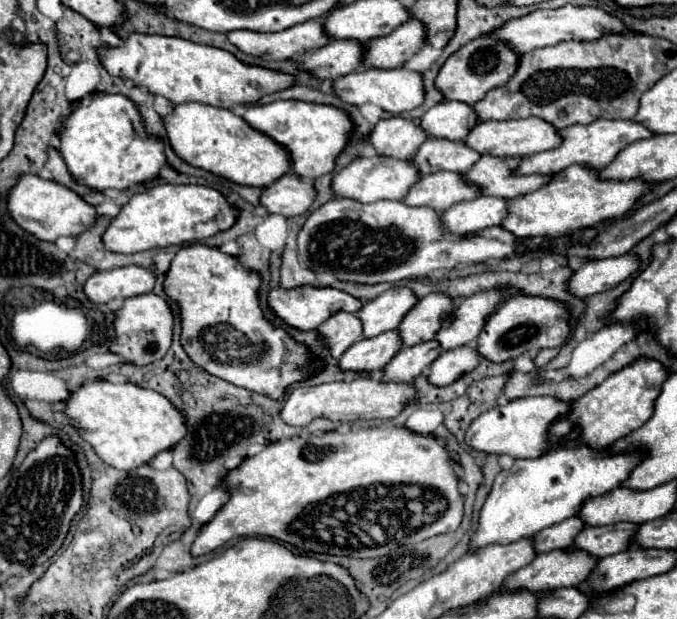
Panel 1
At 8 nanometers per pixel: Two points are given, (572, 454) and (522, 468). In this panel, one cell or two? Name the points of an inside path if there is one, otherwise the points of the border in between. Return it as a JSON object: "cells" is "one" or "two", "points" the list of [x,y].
{"cells":"one","points":[[548,469]]}

